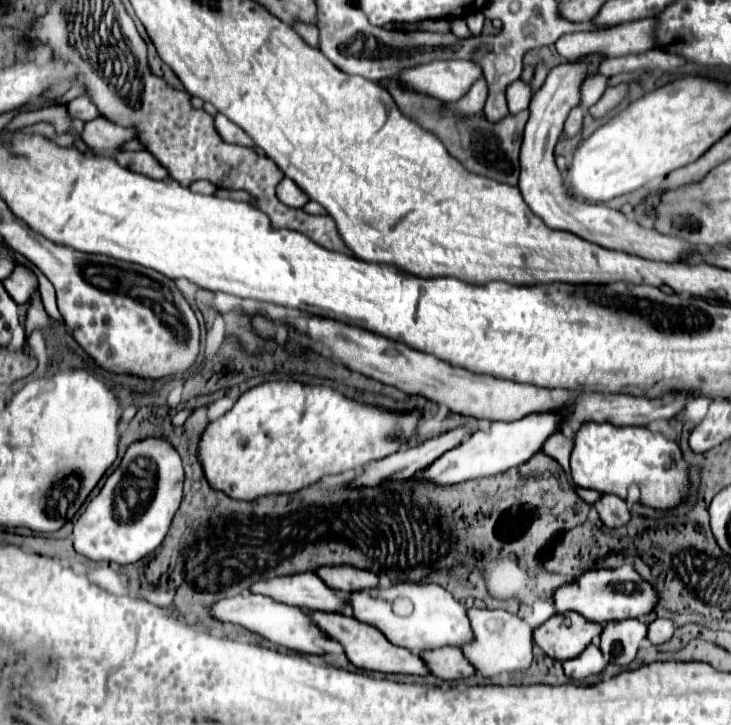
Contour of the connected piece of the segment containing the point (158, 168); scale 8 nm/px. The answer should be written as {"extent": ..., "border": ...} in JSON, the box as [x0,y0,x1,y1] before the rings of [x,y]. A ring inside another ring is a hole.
{"extent":[115,151,169,179],"border":[[[121,151],[117,153],[115,161],[131,171],[139,171],[151,179],[165,179],[169,177],[167,169],[149,153],[149,151]]]}

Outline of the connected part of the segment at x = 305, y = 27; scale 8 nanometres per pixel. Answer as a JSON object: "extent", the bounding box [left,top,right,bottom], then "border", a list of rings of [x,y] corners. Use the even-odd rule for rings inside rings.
{"extent":[293,21,319,47],"border":[[[295,21],[293,29],[299,37],[303,37],[311,47],[317,47],[317,39],[319,39],[319,31],[315,29],[313,23],[305,23],[305,21]]]}

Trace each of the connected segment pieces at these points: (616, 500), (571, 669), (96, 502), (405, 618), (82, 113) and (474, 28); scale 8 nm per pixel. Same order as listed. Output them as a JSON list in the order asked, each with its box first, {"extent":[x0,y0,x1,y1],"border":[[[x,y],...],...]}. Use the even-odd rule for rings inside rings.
[{"extent":[595,495,631,529],"border":[[[605,495],[603,501],[595,503],[595,509],[597,509],[601,521],[611,529],[623,527],[631,521],[631,513],[627,511],[625,501],[617,495]]]},{"extent":[563,645,607,679],"border":[[[589,645],[583,655],[563,663],[565,675],[569,679],[587,679],[591,675],[599,675],[605,667],[607,667],[607,661],[597,645]]]},{"extent":[73,439,183,565],"border":[[[147,439],[147,441],[141,441],[141,443],[131,445],[131,447],[127,449],[127,453],[125,453],[121,465],[119,465],[119,467],[117,467],[117,469],[107,477],[107,481],[105,481],[103,489],[99,491],[99,495],[95,495],[95,497],[89,501],[87,509],[85,509],[85,511],[81,513],[81,517],[77,519],[77,523],[75,523],[75,527],[73,527],[73,547],[75,547],[75,551],[81,553],[81,555],[85,555],[85,557],[89,557],[89,559],[93,559],[93,561],[113,561],[113,563],[119,563],[119,565],[129,565],[129,563],[139,561],[141,557],[153,553],[153,551],[163,543],[163,539],[165,539],[165,535],[167,535],[167,529],[169,529],[169,525],[171,525],[171,519],[173,519],[173,515],[175,515],[175,511],[177,511],[177,507],[179,507],[181,493],[183,493],[183,467],[181,467],[181,457],[179,457],[179,453],[177,453],[175,449],[171,449],[171,445],[167,445],[167,441]],[[127,465],[137,465],[137,477],[135,477],[135,487],[137,487],[137,505],[135,505],[135,509],[129,509],[129,505],[127,505],[127,511],[121,511],[121,509],[119,509],[119,507],[121,507],[121,497],[119,497],[119,489],[121,489],[121,487],[119,487],[119,485],[121,485],[121,481],[123,481],[125,475],[127,475]]]},{"extent":[351,583,473,655],"border":[[[397,583],[389,589],[373,589],[363,593],[351,593],[351,607],[355,609],[355,619],[377,627],[391,643],[409,649],[415,655],[423,651],[433,651],[445,645],[463,647],[473,641],[471,623],[467,617],[467,607],[461,605],[439,585],[433,583]]]},{"extent":[67,95,99,121],"border":[[[87,95],[69,101],[67,103],[67,111],[69,111],[69,115],[73,119],[79,119],[79,121],[91,121],[91,119],[99,117],[99,109],[95,107],[91,97],[87,97]]]},{"extent":[465,11,485,35],"border":[[[475,11],[465,21],[467,21],[467,27],[471,29],[471,33],[479,35],[481,29],[483,29],[483,23],[485,23],[485,15],[483,15],[483,11]]]}]

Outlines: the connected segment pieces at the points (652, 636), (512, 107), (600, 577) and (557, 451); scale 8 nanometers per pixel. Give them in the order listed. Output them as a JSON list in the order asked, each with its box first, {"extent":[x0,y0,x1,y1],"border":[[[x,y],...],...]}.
[{"extent":[647,619,677,645],"border":[[[655,619],[651,625],[649,625],[649,633],[647,633],[647,639],[653,643],[653,645],[661,645],[661,643],[667,643],[677,631],[677,625],[671,621],[671,619]]]},{"extent":[507,79,531,113],"border":[[[521,79],[513,81],[509,87],[507,87],[507,105],[509,105],[509,113],[519,113],[523,109],[529,107],[529,101],[531,101],[531,87],[527,83],[523,83]]]},{"extent":[553,565,655,623],"border":[[[623,565],[619,569],[593,569],[583,573],[573,583],[567,583],[559,587],[553,593],[555,613],[563,615],[567,611],[575,611],[583,615],[587,621],[595,623],[609,623],[615,619],[629,619],[629,617],[641,617],[647,615],[655,607],[655,591],[647,581],[635,573],[629,565]]]},{"extent":[541,433,571,465],"border":[[[557,433],[555,437],[549,437],[549,441],[545,441],[541,451],[545,451],[551,457],[557,457],[561,465],[567,465],[569,455],[571,455],[571,435]]]}]

